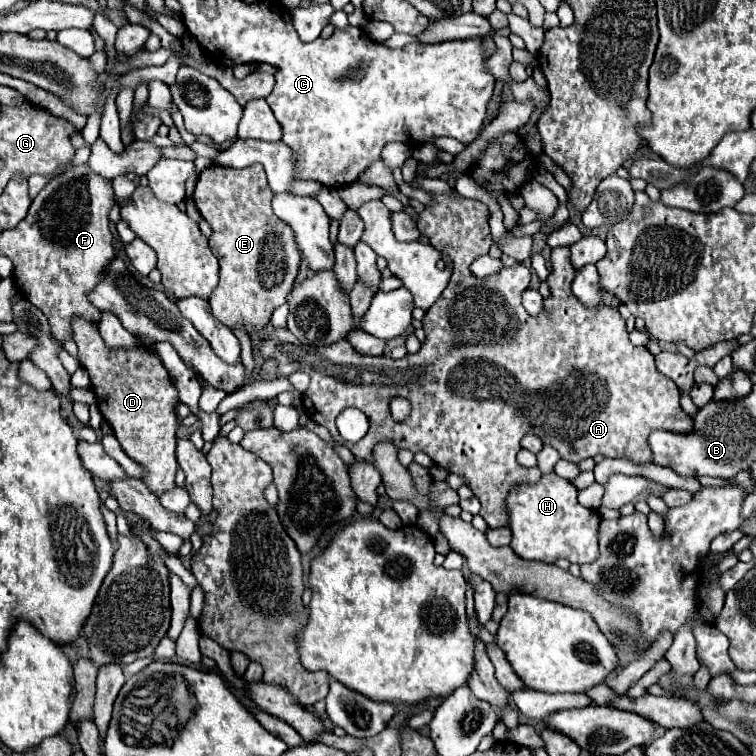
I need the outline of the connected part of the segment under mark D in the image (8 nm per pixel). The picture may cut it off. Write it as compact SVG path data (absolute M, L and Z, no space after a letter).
M82 316L72 318L72 338L78 344L78 360L90 376L98 408L112 426L122 450L146 468L144 482L148 482L148 488L156 496L174 488L174 474L178 468L176 430L180 424L176 406L180 400L160 356L144 346L108 348L100 338L98 324Z

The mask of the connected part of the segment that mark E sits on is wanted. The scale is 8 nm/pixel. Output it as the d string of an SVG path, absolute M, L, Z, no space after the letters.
M252 164L242 170L208 166L198 174L198 182L194 188L194 202L200 214L212 226L210 248L220 262L220 282L214 288L212 296L208 298L210 310L230 330L240 326L248 336L262 330L270 322L272 312L286 302L286 296L292 290L292 284L298 274L298 264L300 264L300 254L294 244L294 232L272 212L270 208L272 196L274 194L268 188L264 168L260 168L260 164Z

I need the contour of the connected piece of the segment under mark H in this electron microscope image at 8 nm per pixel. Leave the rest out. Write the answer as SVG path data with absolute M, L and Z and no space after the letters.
M552 474L542 476L538 484L522 484L512 488L508 496L508 516L512 528L512 544L510 548L524 560L538 562L556 562L558 558L566 558L574 564L588 564L598 558L598 530L600 530L600 514L598 510L584 508L576 500L578 490L564 478Z

